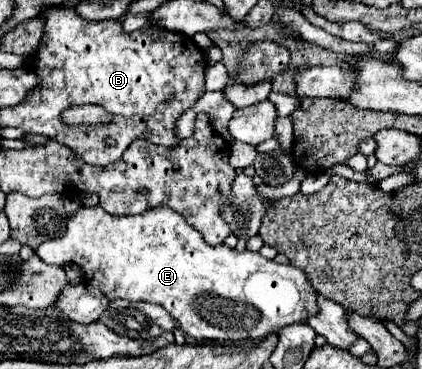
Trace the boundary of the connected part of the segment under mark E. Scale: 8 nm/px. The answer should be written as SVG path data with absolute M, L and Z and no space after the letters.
M101 206L81 208L77 214L69 216L67 232L61 238L43 242L35 254L45 264L81 266L87 284L103 290L103 294L111 300L127 298L131 302L153 302L163 306L179 322L179 328L197 340L263 340L283 326L307 322L309 316L317 314L317 290L303 270L291 264L267 260L259 252L237 252L227 244L211 246L185 222L179 212L167 206L151 208L137 216L111 216Z

